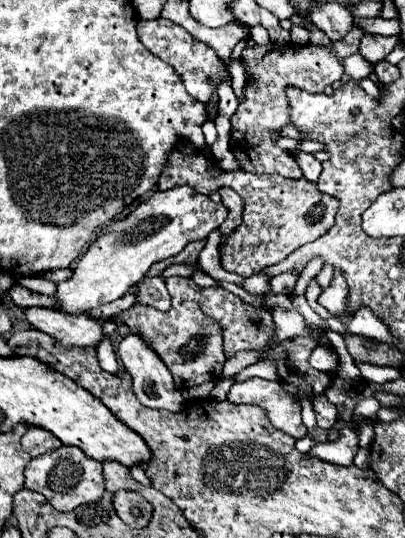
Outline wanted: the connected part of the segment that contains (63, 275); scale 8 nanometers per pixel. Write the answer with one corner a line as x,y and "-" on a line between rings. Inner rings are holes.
68,267
68,269
54,269
54,271
46,271
42,277
44,277
44,279
50,279
50,281
54,281
54,283
60,283
60,281
66,281
66,279
70,279
70,277
72,277
72,269

